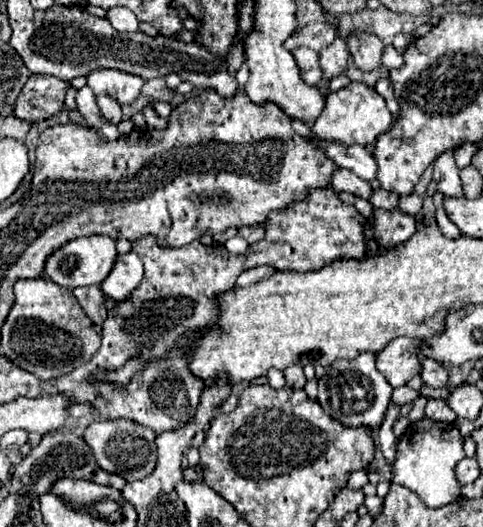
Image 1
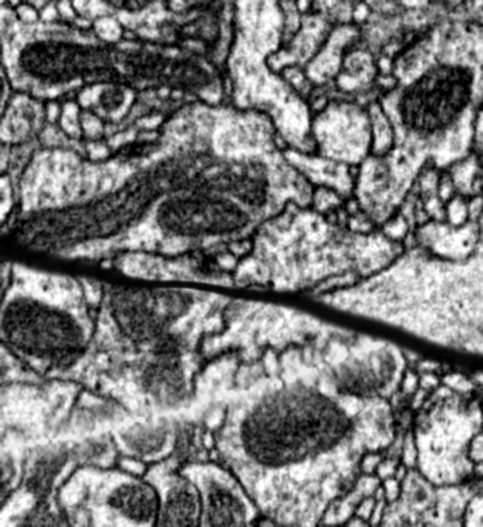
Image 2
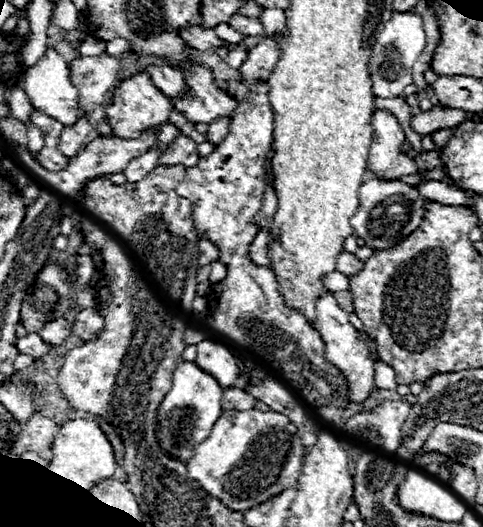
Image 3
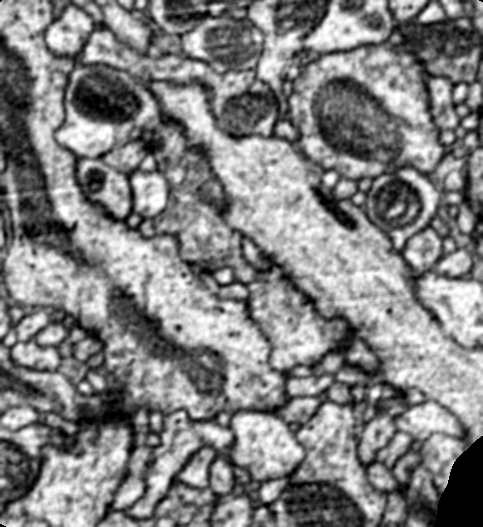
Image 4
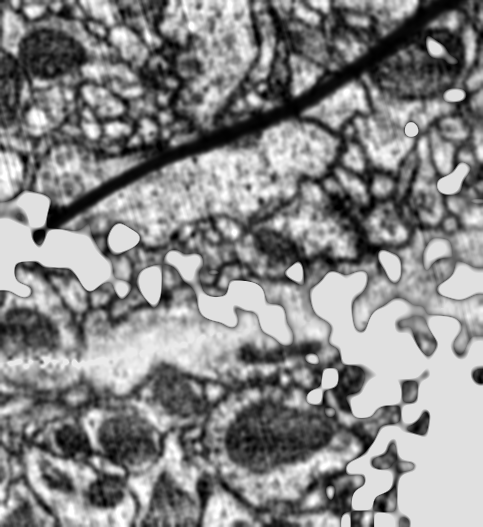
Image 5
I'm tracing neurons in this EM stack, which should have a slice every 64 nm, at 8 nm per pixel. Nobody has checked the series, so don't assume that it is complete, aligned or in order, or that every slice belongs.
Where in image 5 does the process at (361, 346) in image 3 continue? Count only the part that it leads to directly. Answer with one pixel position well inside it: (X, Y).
(170, 498)

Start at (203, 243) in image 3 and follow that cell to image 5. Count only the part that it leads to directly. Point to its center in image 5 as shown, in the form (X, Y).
(230, 230)

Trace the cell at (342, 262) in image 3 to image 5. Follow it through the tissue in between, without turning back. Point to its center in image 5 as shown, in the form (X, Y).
(302, 377)

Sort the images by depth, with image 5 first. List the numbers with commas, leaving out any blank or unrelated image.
5, 4, 1, 2, 3

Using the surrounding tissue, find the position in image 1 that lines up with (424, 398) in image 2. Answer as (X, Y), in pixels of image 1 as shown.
(408, 424)

